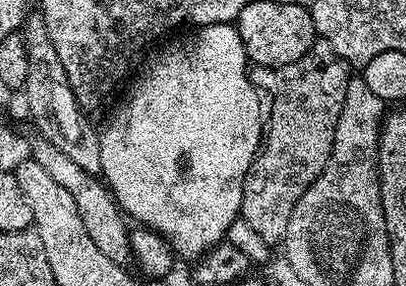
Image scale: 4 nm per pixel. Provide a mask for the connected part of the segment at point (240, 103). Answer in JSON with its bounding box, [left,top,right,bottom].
[100,23,263,261]

